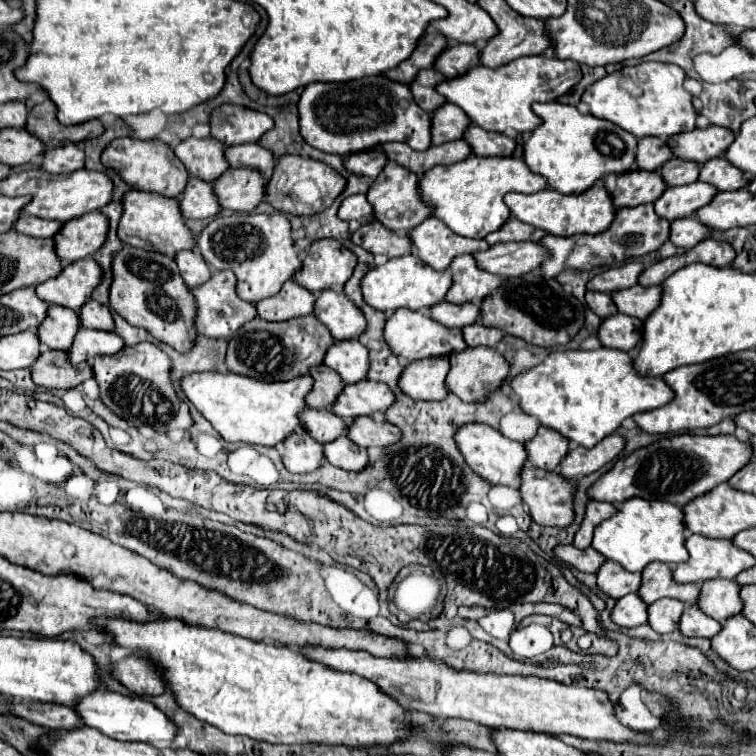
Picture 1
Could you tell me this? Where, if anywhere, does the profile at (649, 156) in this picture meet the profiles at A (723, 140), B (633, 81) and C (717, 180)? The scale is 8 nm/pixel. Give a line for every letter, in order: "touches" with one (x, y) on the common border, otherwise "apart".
A: touches (668, 147)
B: touches (653, 136)
C: apart

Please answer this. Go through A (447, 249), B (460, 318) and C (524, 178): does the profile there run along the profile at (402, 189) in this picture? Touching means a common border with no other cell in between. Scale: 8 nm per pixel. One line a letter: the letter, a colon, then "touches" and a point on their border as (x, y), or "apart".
A: touches (418, 223)
B: apart
C: touches (420, 198)

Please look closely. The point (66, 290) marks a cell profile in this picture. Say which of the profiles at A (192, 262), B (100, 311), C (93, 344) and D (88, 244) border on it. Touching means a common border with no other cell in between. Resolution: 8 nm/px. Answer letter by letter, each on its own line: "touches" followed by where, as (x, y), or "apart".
A: apart
B: touches (82, 304)
C: apart
D: touches (76, 260)

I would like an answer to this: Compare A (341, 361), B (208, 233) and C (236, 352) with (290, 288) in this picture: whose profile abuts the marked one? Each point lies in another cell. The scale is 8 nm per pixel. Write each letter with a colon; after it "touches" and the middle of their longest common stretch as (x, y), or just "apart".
A: apart
B: touches (275, 293)
C: touches (285, 319)

